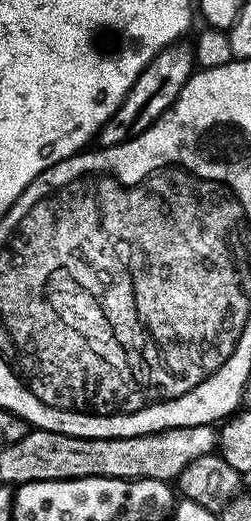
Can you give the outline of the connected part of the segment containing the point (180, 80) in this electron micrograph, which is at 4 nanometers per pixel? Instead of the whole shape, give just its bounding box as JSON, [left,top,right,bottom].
[97,42,197,148]

